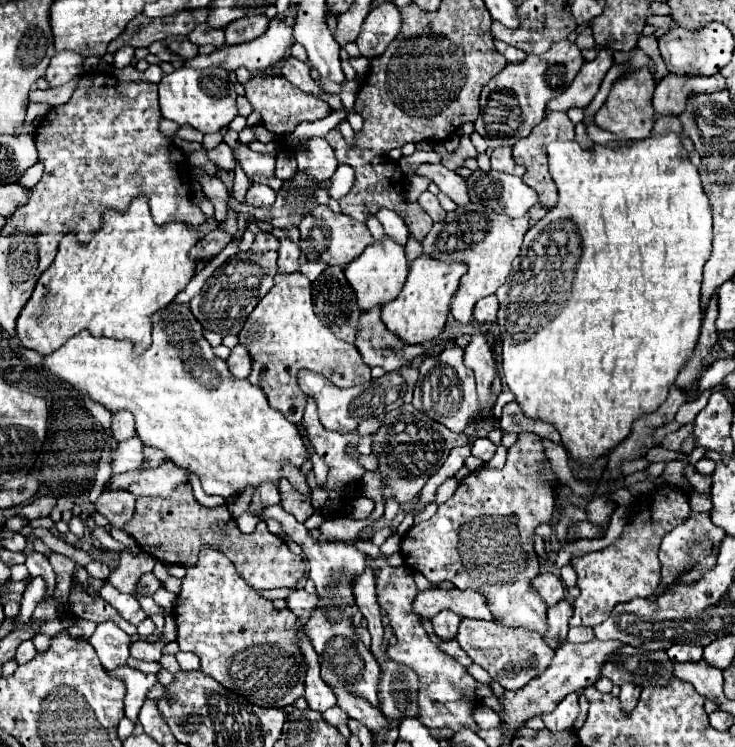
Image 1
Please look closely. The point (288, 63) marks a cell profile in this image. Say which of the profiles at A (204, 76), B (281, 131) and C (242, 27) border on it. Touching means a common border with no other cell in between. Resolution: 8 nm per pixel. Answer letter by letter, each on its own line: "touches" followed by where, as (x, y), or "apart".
A: apart
B: touches (295, 85)
C: apart

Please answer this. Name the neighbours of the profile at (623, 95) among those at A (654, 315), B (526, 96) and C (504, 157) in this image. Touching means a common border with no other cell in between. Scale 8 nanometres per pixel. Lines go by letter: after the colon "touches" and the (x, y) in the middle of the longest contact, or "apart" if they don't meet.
A: touches (637, 139)
B: apart
C: apart

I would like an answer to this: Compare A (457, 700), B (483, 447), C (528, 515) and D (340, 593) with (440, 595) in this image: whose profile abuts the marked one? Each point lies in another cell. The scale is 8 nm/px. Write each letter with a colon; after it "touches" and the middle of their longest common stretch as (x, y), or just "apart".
A: touches (413, 604)
B: apart
C: touches (482, 596)
D: apart

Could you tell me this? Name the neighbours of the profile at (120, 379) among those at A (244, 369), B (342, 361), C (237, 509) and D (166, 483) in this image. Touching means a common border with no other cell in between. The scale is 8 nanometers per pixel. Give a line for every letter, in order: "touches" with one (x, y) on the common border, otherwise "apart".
A: touches (232, 373)
B: touches (269, 402)
C: touches (244, 490)
D: touches (177, 465)

